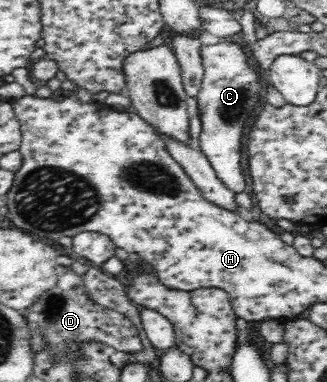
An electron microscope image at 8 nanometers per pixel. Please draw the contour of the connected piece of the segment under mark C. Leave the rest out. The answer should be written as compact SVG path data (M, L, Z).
M236 38L218 45L206 45L201 50L203 81L196 96L202 131L198 137L199 150L208 158L220 181L235 193L246 191L247 180L242 176L240 158L242 153L242 127L254 115L252 109L258 105L260 73L250 69L246 57L236 43Z

